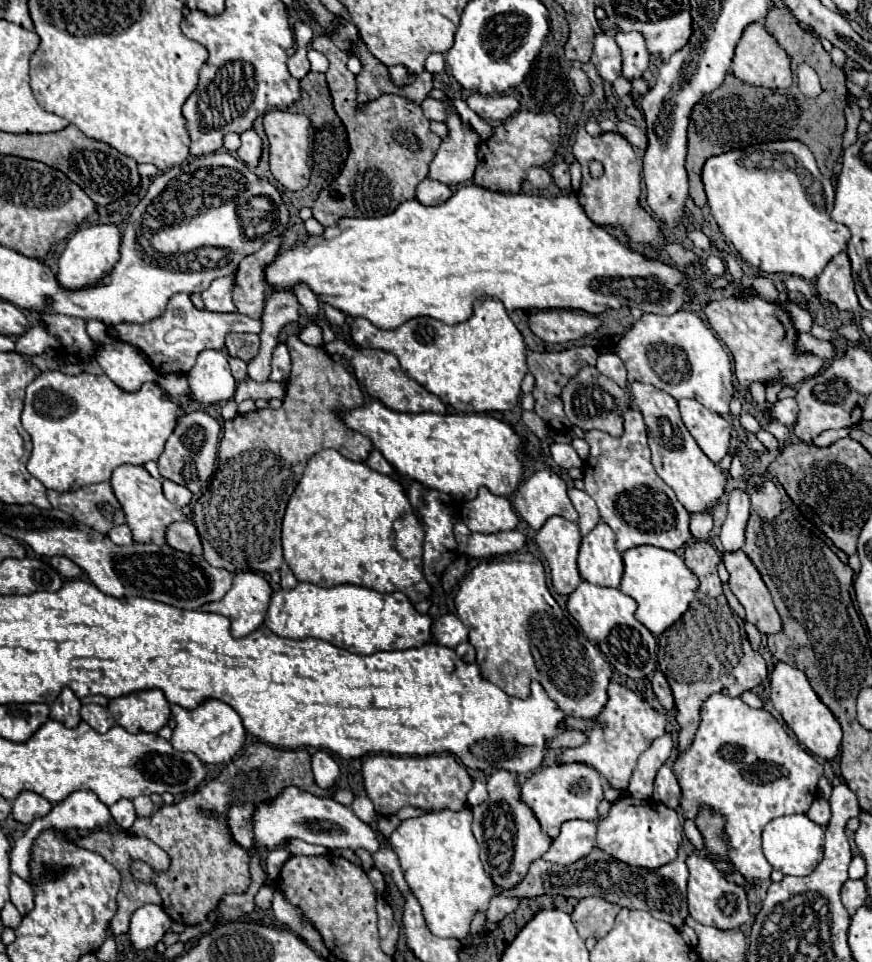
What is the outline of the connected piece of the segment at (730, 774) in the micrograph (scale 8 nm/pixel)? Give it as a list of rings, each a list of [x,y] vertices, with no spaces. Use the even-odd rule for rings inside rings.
[[[713,693],[705,699],[701,707],[701,723],[695,733],[693,745],[689,747],[689,751],[679,755],[679,759],[675,759],[673,773],[677,775],[683,791],[681,797],[683,817],[693,819],[703,803],[711,805],[713,811],[723,813],[727,817],[725,831],[731,843],[729,859],[743,877],[753,881],[753,879],[769,879],[773,871],[773,867],[767,863],[761,851],[763,827],[775,817],[791,813],[807,813],[813,799],[817,797],[817,781],[823,775],[823,767],[797,743],[797,739],[789,737],[783,725],[769,711],[753,709],[739,697]]]

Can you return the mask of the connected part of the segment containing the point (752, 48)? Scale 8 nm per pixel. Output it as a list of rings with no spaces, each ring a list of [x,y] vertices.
[[[751,23],[747,31],[743,31],[737,47],[735,47],[735,57],[731,71],[735,77],[749,85],[761,85],[769,89],[783,89],[791,87],[793,83],[793,73],[791,73],[791,59],[787,59],[787,51],[779,47],[779,41],[761,25],[761,23]]]

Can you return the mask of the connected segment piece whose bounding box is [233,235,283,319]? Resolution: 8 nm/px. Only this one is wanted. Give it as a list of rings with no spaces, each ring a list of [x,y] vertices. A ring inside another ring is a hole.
[[[283,235],[267,241],[257,253],[247,255],[235,273],[235,291],[233,303],[239,313],[245,313],[253,319],[259,319],[263,313],[263,303],[267,295],[265,269],[275,261],[283,243]]]

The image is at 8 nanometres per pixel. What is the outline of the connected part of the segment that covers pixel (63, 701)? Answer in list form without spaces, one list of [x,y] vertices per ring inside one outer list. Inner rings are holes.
[[[65,687],[59,693],[57,701],[51,705],[49,717],[61,721],[65,727],[77,727],[81,723],[79,709],[81,709],[81,701],[77,699],[77,695],[69,687]]]

